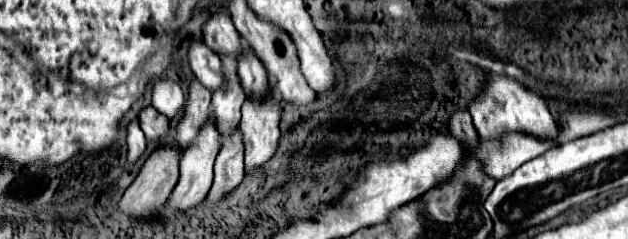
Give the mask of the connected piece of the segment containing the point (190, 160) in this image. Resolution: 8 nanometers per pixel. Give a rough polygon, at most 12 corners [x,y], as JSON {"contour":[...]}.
{"contour":[[213,119],[181,157],[173,211],[193,211],[213,183],[221,135]]}

